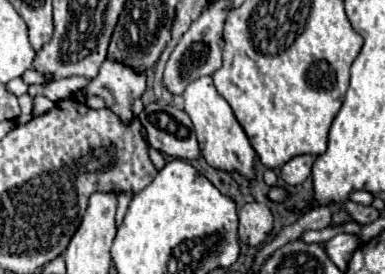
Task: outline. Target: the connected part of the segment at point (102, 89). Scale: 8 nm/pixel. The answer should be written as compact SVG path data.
M106 59L98 71L98 75L86 85L86 97L98 95L106 101L122 121L130 121L132 111L130 105L138 99L146 89L146 77L142 71L118 63L114 59Z

